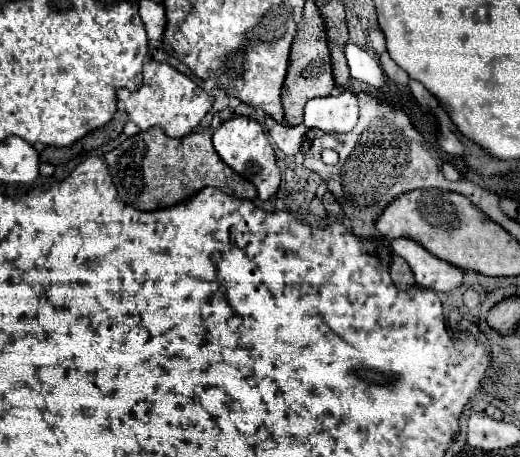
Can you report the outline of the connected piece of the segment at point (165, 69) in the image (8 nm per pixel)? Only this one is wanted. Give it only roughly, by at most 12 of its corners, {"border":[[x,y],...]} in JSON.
{"border":[[169,64],[143,66],[137,92],[121,88],[129,120],[187,136],[213,96]]}

